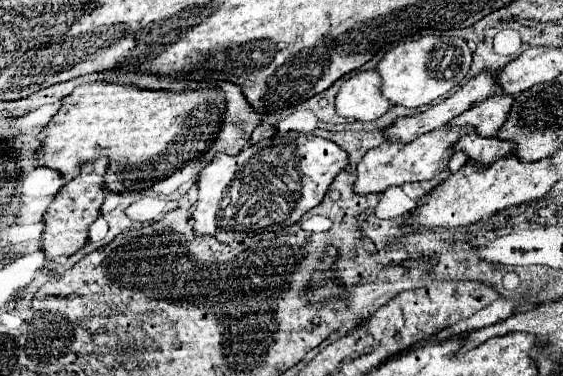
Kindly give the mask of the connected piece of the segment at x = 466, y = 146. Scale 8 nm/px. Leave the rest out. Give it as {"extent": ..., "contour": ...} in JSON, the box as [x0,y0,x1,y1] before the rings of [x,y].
{"extent":[455,133,513,165],"contour":[[[469,133],[465,137],[461,137],[461,141],[457,141],[455,151],[463,151],[467,155],[467,159],[475,165],[491,165],[493,161],[507,157],[513,151],[513,143],[511,141],[501,141],[501,139],[487,139],[487,137],[477,137],[475,133]]]}

